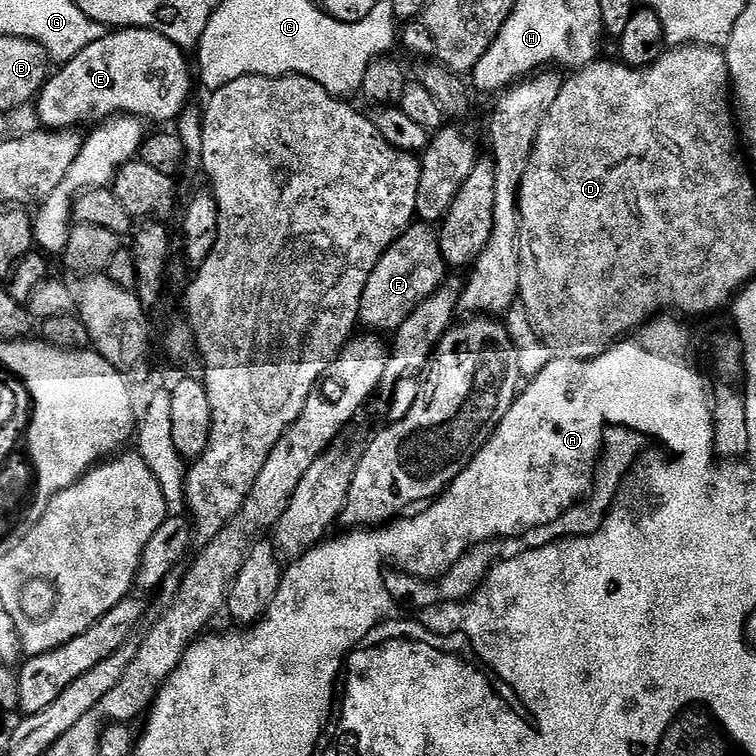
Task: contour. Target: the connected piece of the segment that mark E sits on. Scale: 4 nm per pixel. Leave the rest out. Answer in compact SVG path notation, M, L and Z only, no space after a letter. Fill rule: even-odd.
M121 28L112 30L105 34L101 40L94 42L94 46L86 46L86 50L82 50L82 54L78 54L78 58L74 58L70 62L60 64L55 69L54 74L49 75L48 80L44 83L43 90L40 91L38 99L35 101L34 109L40 115L40 120L45 129L48 130L76 130L81 126L79 124L88 124L87 126L96 126L101 122L112 119L113 116L127 114L129 116L138 116L145 121L151 120L172 120L184 115L189 107L188 99L192 96L192 76L188 73L188 60L185 49L179 48L174 42L170 42L170 38L166 38L161 32L155 32L153 28Z

